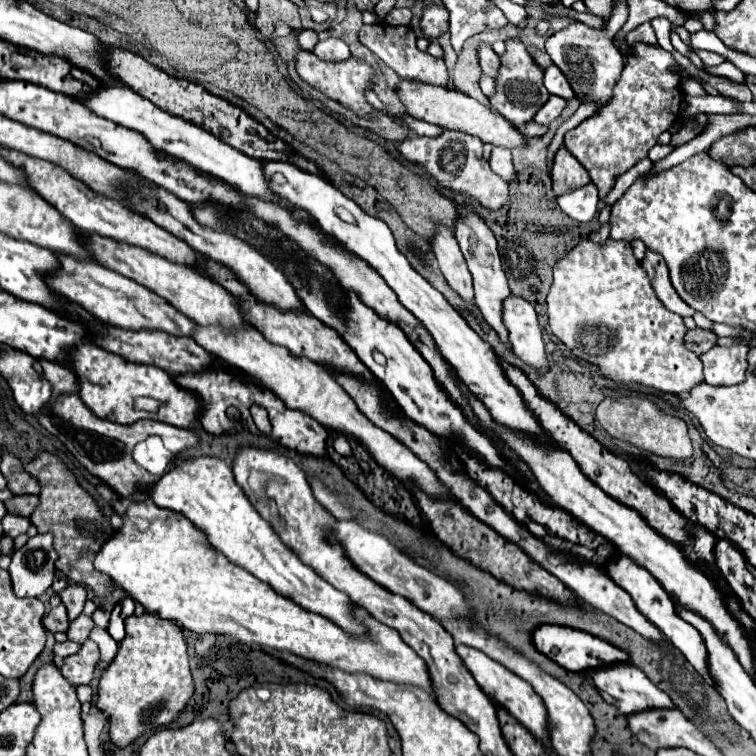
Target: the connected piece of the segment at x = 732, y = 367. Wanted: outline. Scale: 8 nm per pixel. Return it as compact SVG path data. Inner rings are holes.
M747 345L711 347L701 355L703 375L707 385L737 385L743 383L747 371Z

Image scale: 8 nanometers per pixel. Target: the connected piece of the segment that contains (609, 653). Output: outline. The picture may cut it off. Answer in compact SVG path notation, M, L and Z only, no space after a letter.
M537 627L535 635L533 635L533 643L543 655L557 661L561 667L565 667L569 671L577 671L577 673L585 673L585 671L593 671L599 667L629 661L629 655L623 649L615 647L613 643L607 643L591 633L569 629L569 627Z

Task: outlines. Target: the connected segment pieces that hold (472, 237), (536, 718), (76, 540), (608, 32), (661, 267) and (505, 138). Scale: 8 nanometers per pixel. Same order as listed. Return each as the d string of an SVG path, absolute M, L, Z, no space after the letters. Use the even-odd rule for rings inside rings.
M461 207L463 209L463 215L457 217L459 223L455 223L455 237L459 241L459 247L461 247L461 253L467 261L467 267L473 275L473 287L475 287L475 303L483 315L483 319L497 331L499 339L503 341L503 345L507 349L511 349L511 343L509 343L509 337L507 337L507 327L503 323L503 317L501 317L501 311L503 311L503 299L507 299L507 295L511 293L509 291L509 285L507 285L507 277L503 273L503 267L501 267L501 257L497 253L497 241L495 241L495 235L491 233L491 229L485 225L485 221L475 215L469 207Z
M461 643L455 645L455 651L461 657L463 665L471 671L475 683L485 691L485 695L497 707L503 707L505 711L509 711L539 741L543 741L547 747L551 747L551 743L549 743L549 731L547 731L547 711L545 711L543 701L539 699L539 695L535 691L531 691L531 685L527 681L519 679L519 675L515 675L513 671L507 671L507 667L503 667L501 663L495 663L491 657L483 655L483 651L475 651L473 647L467 647L467 645L461 645Z
M41 453L39 457L35 457L31 463L25 465L25 471L35 477L41 485L41 493L39 493L39 505L35 507L35 511L31 513L29 521L37 527L38 533L53 533L53 549L57 551L57 561L55 567L71 581L75 583L85 583L89 589L93 589L93 593L97 597L105 597L113 591L113 581L95 571L93 569L93 557L99 551L99 547L115 533L115 529L111 527L109 519L101 513L101 509L97 507L97 503L91 499L91 495L77 485L75 475L51 453ZM81 549L89 549L87 557L81 557Z
M626 1L618 2L611 19L607 21L607 27L603 31L591 29L579 21L573 21L569 27L557 31L551 35L545 43L545 51L549 53L551 61L561 69L561 73L567 77L575 97L587 103L599 103L605 105L613 97L613 87L619 81L619 75L623 71L623 55L619 49L611 43L611 37L625 25L629 15Z
M647 251L645 259L641 261L643 269L647 271L649 279L651 279L651 285L655 289L655 295L659 297L659 301L673 313L677 313L679 317L693 317L695 311L683 303L683 299L677 295L677 291L673 289L671 281L669 281L669 271L667 271L667 265L665 261L653 253L653 251Z
M401 81L397 95L401 97L403 105L407 107L407 113L415 119L439 125L449 131L461 131L461 133L481 139L483 143L491 143L491 145L505 147L505 149L517 149L517 147L525 145L525 137L519 133L519 129L513 123L507 123L507 119L503 119L499 113L493 113L489 107L481 105L473 97L467 97L459 91L435 87L435 85L425 85L425 83Z

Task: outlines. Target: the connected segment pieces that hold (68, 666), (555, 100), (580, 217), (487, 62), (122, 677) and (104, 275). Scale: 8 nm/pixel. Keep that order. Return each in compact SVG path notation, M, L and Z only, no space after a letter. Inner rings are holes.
M87 639L75 655L63 659L59 669L63 671L65 679L69 679L71 685L79 687L79 685L91 683L97 663L99 663L99 647L97 647L97 643Z
M549 97L549 101L543 105L543 109L539 109L537 111L537 115L535 115L535 123L541 123L541 125L549 125L549 123L553 123L557 117L559 117L559 113L563 111L563 107L565 107L565 99L559 99L559 97Z
M589 183L585 187L579 187L571 193L561 195L557 201L565 215L569 215L571 219L575 219L579 223L587 223L597 213L599 197L597 197L597 189L593 187L593 183Z
M481 45L479 63L481 63L481 71L485 75L489 75L489 77L497 75L497 71L499 71L499 55L489 45Z
M143 613L141 617L135 617L135 615L127 617L125 629L127 629L127 635L119 643L119 651L115 659L101 673L97 701L95 701L95 707L109 717L109 739L119 749L125 749L127 745L131 745L135 739L143 737L145 733L155 733L157 729L171 725L185 711L191 695L195 693L193 677L189 671L187 643L179 627L175 627L171 621L157 619L155 615Z
M59 255L59 261L63 263L63 275L55 275L51 287L85 307L97 319L125 329L161 329L175 337L191 337L195 323L147 287L103 267L101 263L83 263L83 259L67 259L67 255Z

